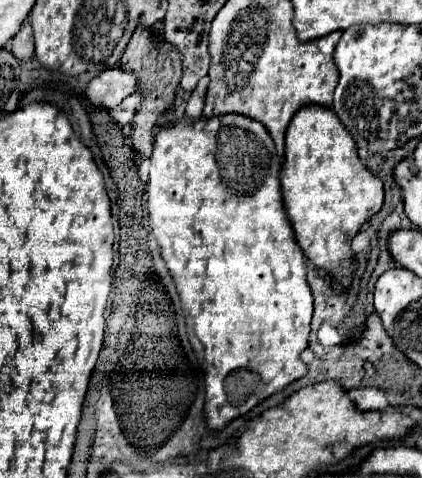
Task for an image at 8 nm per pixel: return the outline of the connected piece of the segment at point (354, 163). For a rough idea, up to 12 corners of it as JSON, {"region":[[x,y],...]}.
{"region":[[329,108],[285,138],[281,188],[305,258],[347,292],[351,240],[383,206]]}

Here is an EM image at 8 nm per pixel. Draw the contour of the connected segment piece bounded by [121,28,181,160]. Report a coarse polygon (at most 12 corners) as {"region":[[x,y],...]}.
{"region":[[137,28],[121,68],[137,76],[143,104],[127,144],[151,156],[159,116],[181,82],[179,50]]}

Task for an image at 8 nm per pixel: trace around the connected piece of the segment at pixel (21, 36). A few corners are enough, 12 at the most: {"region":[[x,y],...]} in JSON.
{"region":[[25,22],[11,40],[11,52],[19,60],[33,56],[31,24]]}

